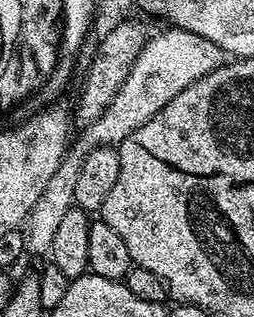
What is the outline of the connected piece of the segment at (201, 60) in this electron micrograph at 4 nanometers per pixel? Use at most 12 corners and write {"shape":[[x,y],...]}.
{"shape":[[184,28],[154,33],[101,118],[74,137],[25,221],[50,253],[81,162],[117,146],[225,53]]}

